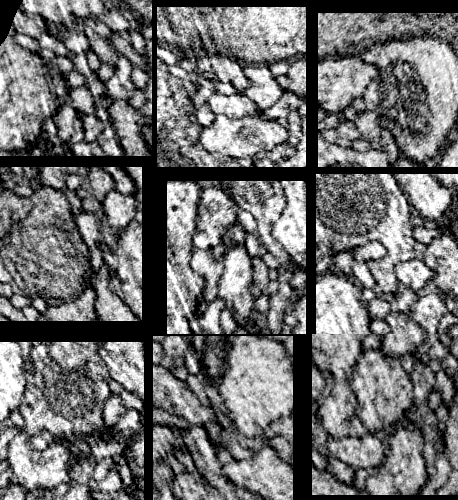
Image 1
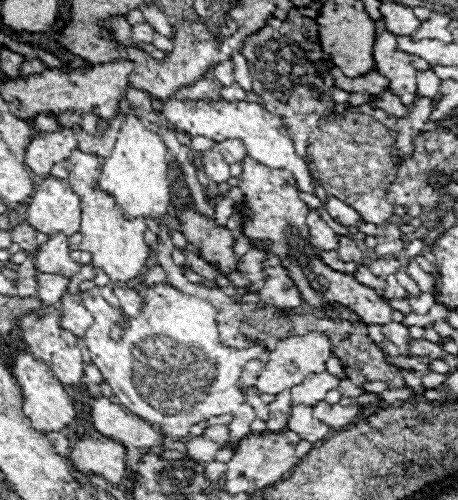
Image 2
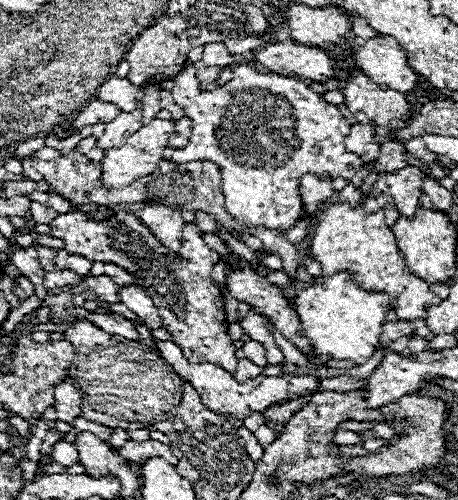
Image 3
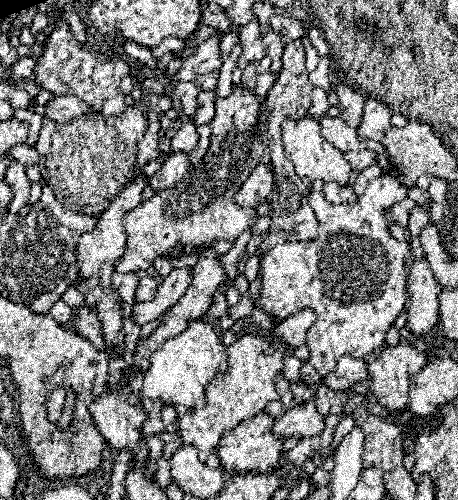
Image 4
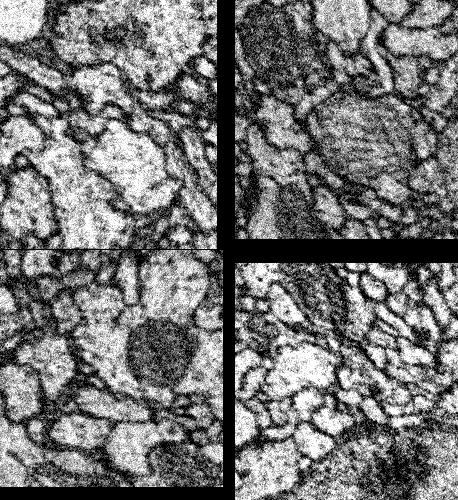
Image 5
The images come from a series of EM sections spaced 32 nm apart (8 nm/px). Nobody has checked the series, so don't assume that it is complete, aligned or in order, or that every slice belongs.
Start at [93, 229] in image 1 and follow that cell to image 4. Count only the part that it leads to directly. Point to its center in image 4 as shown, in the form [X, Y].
[149, 147]

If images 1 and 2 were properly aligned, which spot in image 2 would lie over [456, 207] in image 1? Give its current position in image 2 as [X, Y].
[84, 420]

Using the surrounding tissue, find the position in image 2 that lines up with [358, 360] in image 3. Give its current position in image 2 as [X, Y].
[135, 123]

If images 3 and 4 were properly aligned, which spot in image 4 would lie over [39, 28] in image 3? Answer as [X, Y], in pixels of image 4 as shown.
[432, 27]

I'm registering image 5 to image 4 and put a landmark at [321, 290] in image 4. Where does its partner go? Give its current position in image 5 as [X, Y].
[147, 317]

